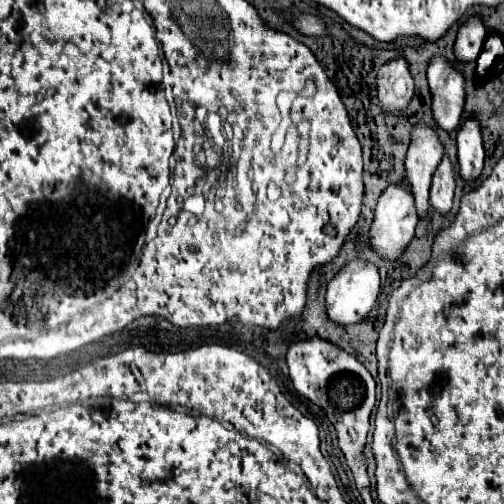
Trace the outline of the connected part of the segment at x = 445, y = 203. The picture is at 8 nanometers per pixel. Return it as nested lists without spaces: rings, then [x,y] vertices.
[[[445,154],[441,164],[437,166],[437,170],[433,174],[433,182],[431,182],[431,206],[435,206],[439,212],[447,214],[451,210],[453,192],[455,192],[453,164],[451,164],[451,158]]]

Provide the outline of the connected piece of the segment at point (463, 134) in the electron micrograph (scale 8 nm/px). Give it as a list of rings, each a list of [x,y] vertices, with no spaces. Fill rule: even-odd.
[[[475,116],[465,118],[465,122],[457,130],[457,158],[459,158],[459,170],[465,180],[473,180],[483,170],[483,136],[481,136],[481,124]]]

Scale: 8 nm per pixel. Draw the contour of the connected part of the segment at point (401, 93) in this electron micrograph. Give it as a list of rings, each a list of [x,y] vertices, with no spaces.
[[[399,56],[385,62],[377,72],[377,92],[383,106],[383,112],[401,116],[407,104],[411,102],[415,90],[415,80],[411,76],[409,62]]]

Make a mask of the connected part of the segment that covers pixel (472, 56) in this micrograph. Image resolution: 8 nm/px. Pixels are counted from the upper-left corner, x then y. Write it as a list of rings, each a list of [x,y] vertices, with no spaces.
[[[477,14],[471,16],[459,28],[459,34],[457,34],[457,42],[455,42],[457,62],[477,60],[477,56],[479,56],[479,52],[483,48],[485,36],[487,36],[487,28],[485,28],[485,22],[481,20],[481,16],[477,16]]]

